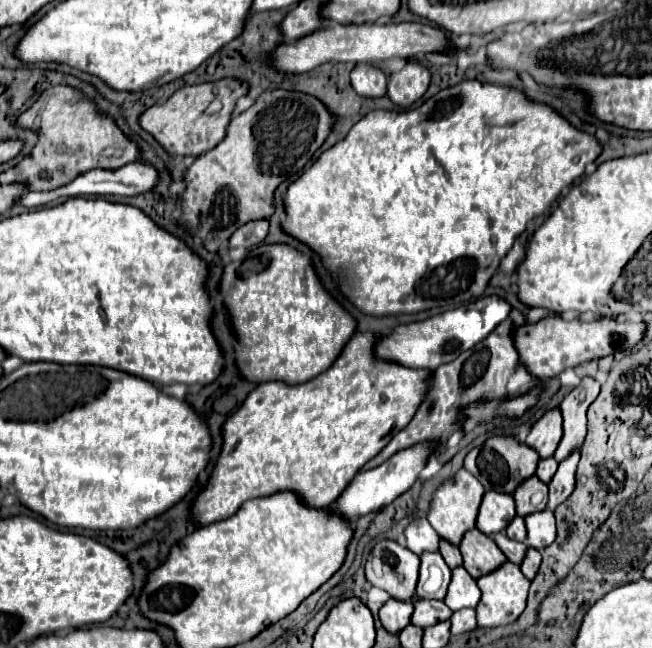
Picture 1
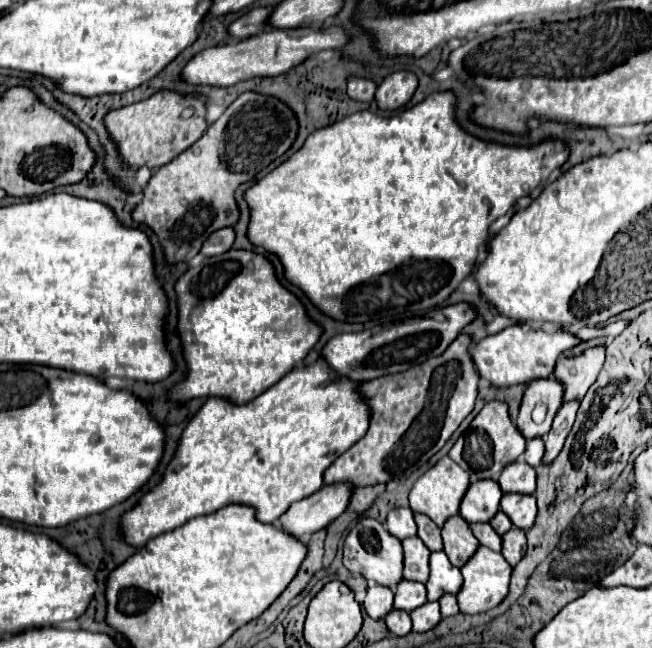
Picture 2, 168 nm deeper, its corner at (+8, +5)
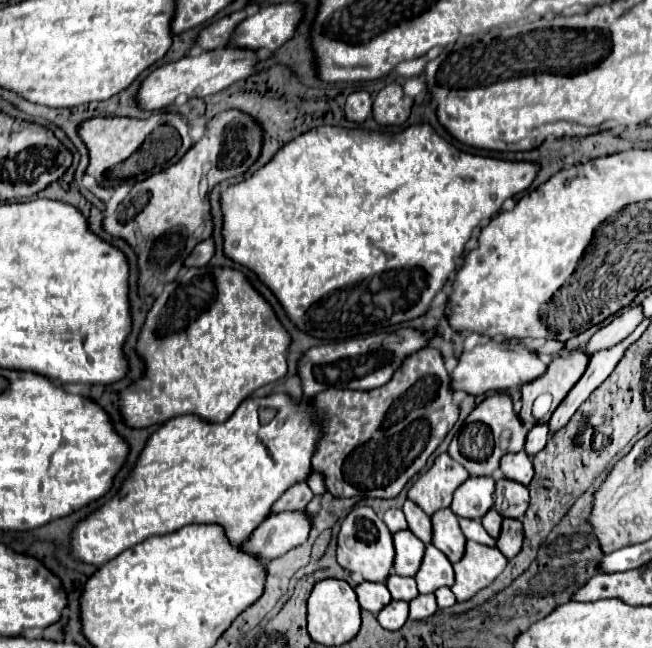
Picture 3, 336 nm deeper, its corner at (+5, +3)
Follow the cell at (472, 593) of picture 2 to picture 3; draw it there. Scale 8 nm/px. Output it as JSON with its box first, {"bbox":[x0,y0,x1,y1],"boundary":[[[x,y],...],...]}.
{"bbox":[451,542,507,602],"boundary":[[[467,542],[465,556],[453,564],[455,586],[451,586],[457,602],[467,602],[479,590],[487,588],[507,566],[507,558],[497,550],[479,542]]]}

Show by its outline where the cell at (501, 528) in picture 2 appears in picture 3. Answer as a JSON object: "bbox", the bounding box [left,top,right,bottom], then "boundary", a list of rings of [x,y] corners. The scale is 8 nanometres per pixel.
{"bbox":[483,508,503,538],"boundary":[[[491,508],[491,512],[487,512],[487,516],[483,516],[483,526],[487,528],[487,532],[491,532],[493,538],[499,536],[501,522],[503,522],[503,516],[499,516],[499,512],[493,508]]]}

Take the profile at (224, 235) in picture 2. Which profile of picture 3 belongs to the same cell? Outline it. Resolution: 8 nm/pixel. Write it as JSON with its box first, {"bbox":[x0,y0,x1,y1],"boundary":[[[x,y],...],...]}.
{"bbox":[185,238,215,266],"boundary":[[[213,238],[203,240],[201,244],[195,246],[191,256],[185,260],[185,266],[207,266],[213,254],[215,254],[215,240]]]}

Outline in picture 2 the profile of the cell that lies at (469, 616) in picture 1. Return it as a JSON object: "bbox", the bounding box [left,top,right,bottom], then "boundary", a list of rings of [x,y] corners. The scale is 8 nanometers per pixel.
{"bbox":[438,594,460,616],"boundary":[[[444,594],[444,596],[438,600],[438,604],[440,604],[440,612],[442,612],[442,616],[454,616],[454,614],[460,612],[454,594]]]}

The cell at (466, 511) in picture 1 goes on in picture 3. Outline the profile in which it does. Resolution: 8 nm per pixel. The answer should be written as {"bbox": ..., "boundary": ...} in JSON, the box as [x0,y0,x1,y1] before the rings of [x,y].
{"bbox":[409,454,469,516],"boundary":[[[449,454],[437,456],[435,464],[411,486],[409,500],[415,502],[427,516],[441,508],[449,508],[455,490],[469,478],[467,470]]]}

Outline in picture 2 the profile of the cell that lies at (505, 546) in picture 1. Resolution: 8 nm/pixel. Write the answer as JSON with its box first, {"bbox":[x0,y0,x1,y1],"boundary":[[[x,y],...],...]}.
{"bbox":[470,524,502,552],"boundary":[[[470,524],[470,530],[478,538],[480,544],[488,546],[494,552],[500,552],[502,550],[502,538],[492,530],[490,524]]]}

